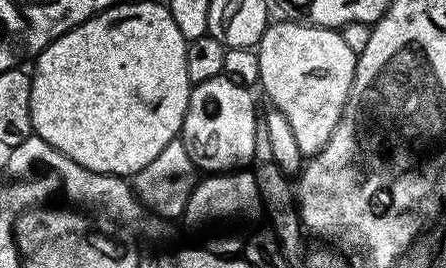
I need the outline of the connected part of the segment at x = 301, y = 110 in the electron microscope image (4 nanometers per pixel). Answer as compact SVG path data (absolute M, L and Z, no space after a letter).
M306 21L286 22L272 22L261 37L258 86L271 98L270 106L289 117L298 148L303 156L310 157L329 141L345 109L357 53L345 45L338 30L314 27Z

